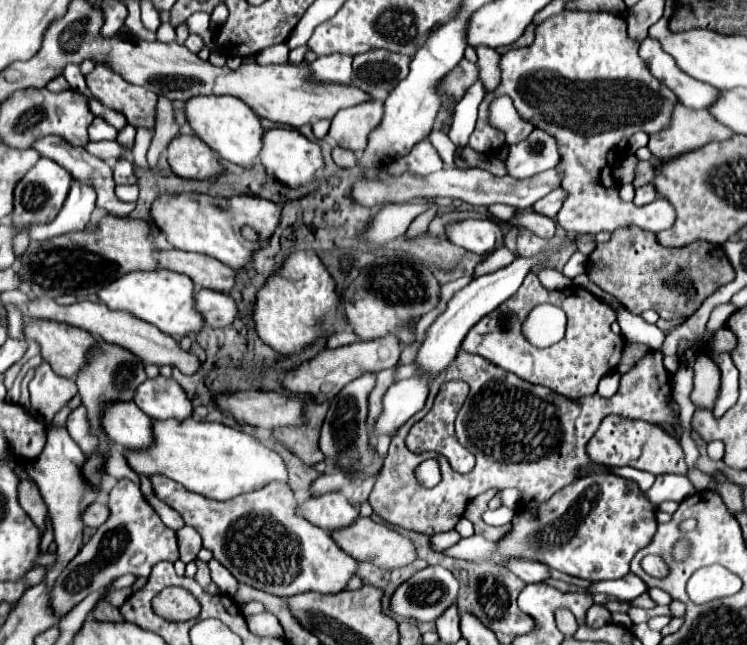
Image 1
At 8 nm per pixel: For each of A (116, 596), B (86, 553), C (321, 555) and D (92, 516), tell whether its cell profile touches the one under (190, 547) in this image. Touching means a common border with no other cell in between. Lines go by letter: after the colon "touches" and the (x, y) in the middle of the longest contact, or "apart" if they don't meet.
A: apart
B: touches (178, 546)
C: touches (197, 532)
D: apart

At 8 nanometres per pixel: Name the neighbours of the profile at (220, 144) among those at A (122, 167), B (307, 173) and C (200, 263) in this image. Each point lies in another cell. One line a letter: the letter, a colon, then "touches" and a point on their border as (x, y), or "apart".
A: apart
B: touches (260, 146)
C: apart

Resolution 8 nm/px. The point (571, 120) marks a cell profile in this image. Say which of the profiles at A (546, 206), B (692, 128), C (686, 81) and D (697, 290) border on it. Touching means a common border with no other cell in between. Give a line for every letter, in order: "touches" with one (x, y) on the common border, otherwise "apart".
A: touches (564, 201)
B: touches (668, 122)
C: touches (654, 76)
D: touches (635, 226)

